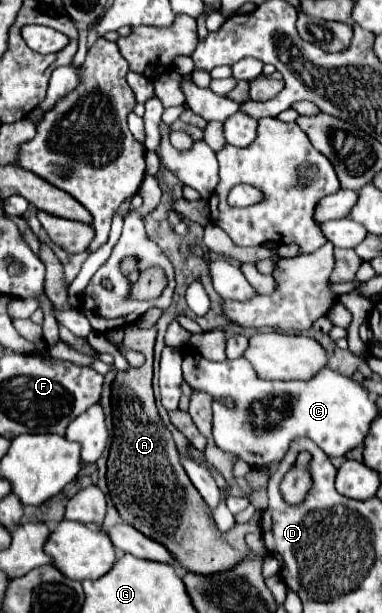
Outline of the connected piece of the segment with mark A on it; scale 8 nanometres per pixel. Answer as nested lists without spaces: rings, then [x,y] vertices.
[[[126,327],[124,331],[124,345],[130,349],[140,351],[146,357],[144,367],[140,369],[128,369],[126,373],[118,373],[116,381],[112,385],[112,423],[114,423],[114,441],[110,447],[110,457],[108,457],[108,491],[112,497],[114,507],[118,509],[120,517],[130,523],[134,529],[142,531],[148,539],[164,545],[176,563],[180,563],[186,571],[198,573],[198,575],[214,575],[220,571],[230,571],[244,559],[254,559],[256,555],[250,551],[246,545],[244,537],[250,531],[258,531],[260,515],[256,513],[252,521],[246,525],[234,525],[230,531],[220,533],[216,529],[216,523],[212,519],[210,507],[200,499],[198,491],[192,487],[192,481],[188,479],[184,467],[180,465],[178,449],[174,445],[174,439],[170,431],[162,425],[162,419],[158,415],[156,403],[154,403],[154,393],[152,393],[152,349],[154,349],[154,337],[156,337],[156,327],[150,329],[140,329],[140,327]]]

